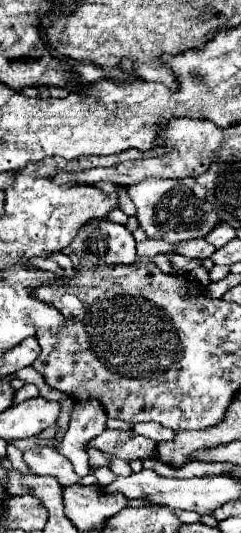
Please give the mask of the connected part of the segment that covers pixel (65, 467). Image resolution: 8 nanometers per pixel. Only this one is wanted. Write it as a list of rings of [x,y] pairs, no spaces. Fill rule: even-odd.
[[[32,447],[24,453],[24,461],[32,469],[32,473],[52,475],[64,487],[68,483],[78,483],[80,481],[72,463],[52,447]]]

